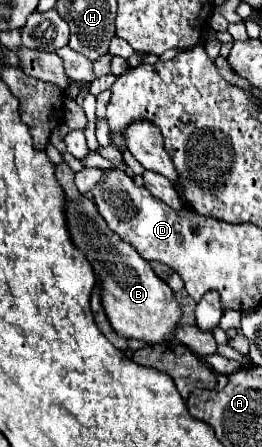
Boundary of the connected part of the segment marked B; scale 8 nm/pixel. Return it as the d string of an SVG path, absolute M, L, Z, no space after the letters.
M83 198L81 204L67 202L67 226L75 246L85 252L95 274L103 284L103 308L113 330L123 338L141 340L145 344L161 344L175 332L181 320L181 306L177 304L173 290L155 276L149 262L143 260L135 248L119 240L115 232L109 230L107 222L97 212L95 204L89 198Z

